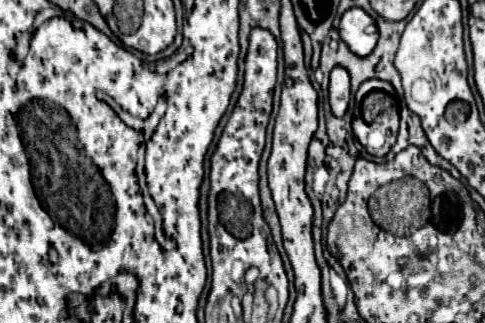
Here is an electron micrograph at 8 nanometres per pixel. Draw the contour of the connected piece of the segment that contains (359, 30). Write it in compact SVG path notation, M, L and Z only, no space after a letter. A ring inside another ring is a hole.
M350 8L348 12L344 12L338 30L346 46L360 58L372 54L372 50L376 48L378 42L376 22L362 8Z

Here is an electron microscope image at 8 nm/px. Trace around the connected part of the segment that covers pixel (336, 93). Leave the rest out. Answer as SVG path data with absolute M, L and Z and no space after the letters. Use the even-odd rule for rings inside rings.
M336 66L330 72L330 106L334 116L344 116L350 102L350 74Z

